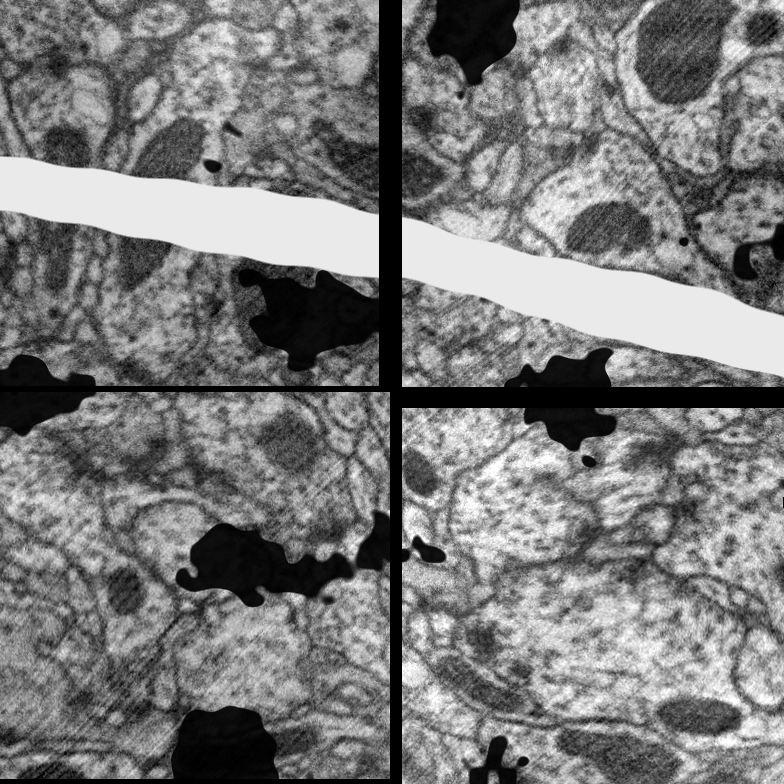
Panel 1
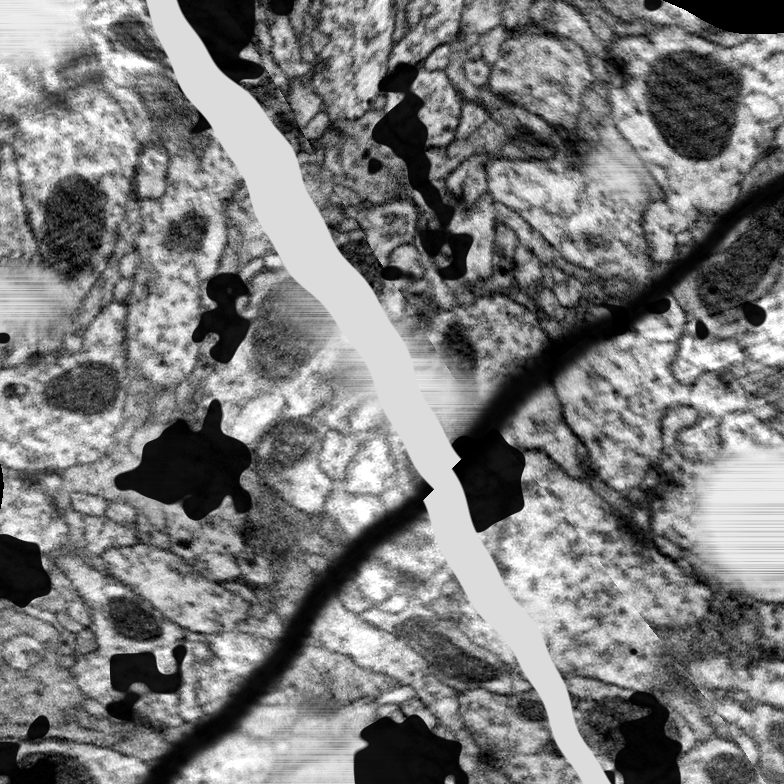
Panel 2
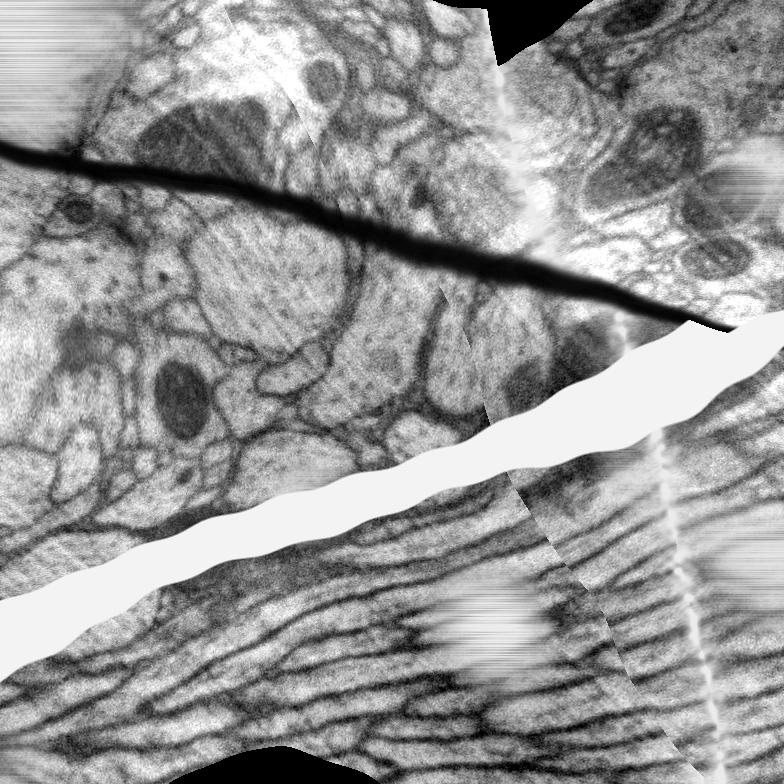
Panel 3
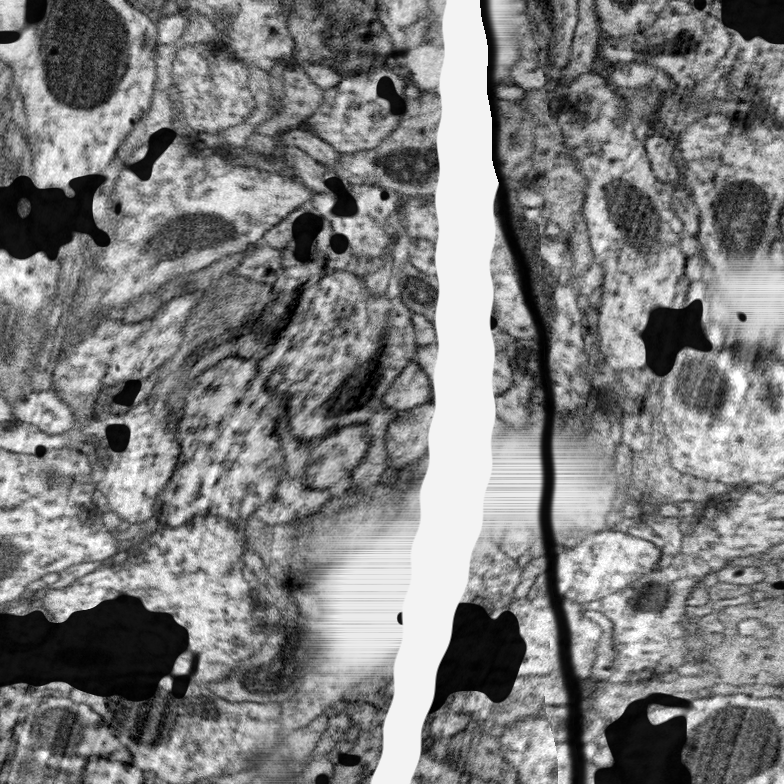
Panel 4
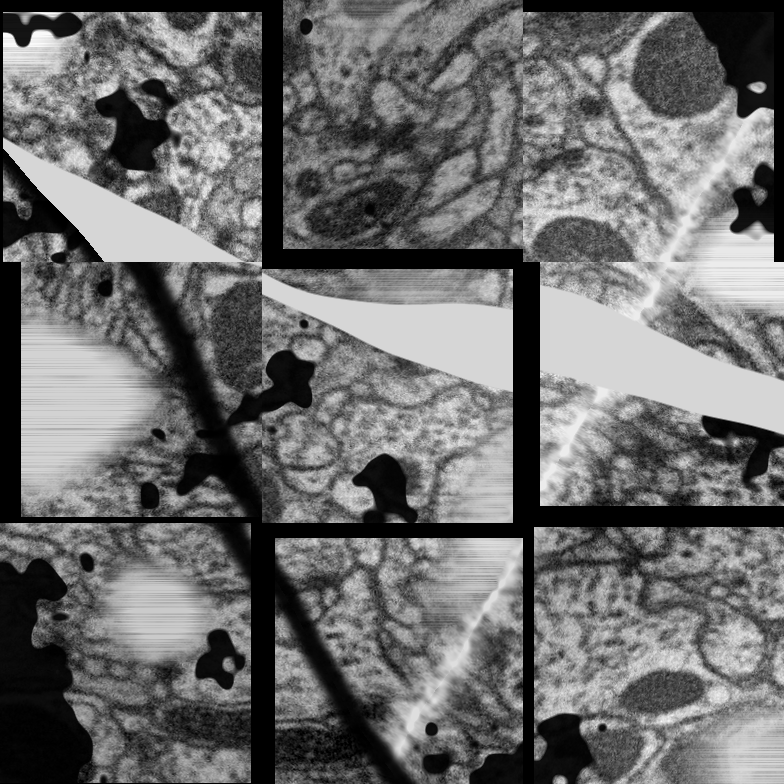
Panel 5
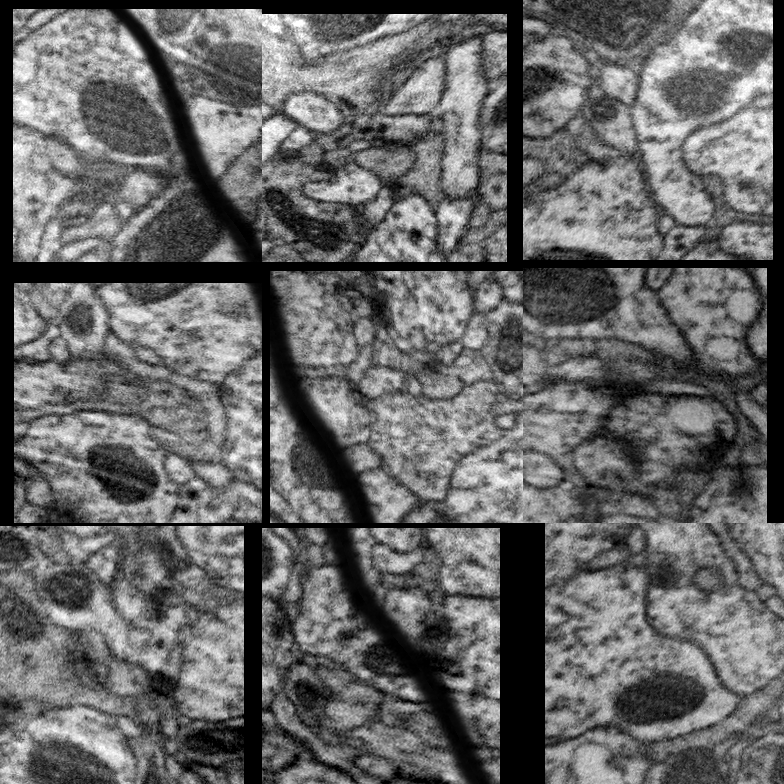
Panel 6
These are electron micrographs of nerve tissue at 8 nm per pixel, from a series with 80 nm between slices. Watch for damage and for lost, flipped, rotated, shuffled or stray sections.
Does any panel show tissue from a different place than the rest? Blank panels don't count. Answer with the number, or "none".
3

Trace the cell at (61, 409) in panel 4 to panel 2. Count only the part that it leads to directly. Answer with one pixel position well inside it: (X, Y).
(698, 354)

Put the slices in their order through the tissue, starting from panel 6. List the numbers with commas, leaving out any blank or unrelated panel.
6, 5, 1, 4, 2

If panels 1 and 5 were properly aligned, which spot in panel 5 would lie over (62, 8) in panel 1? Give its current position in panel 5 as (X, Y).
(60, 63)

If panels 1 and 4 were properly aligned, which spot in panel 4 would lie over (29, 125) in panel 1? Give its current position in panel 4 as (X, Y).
(775, 184)

